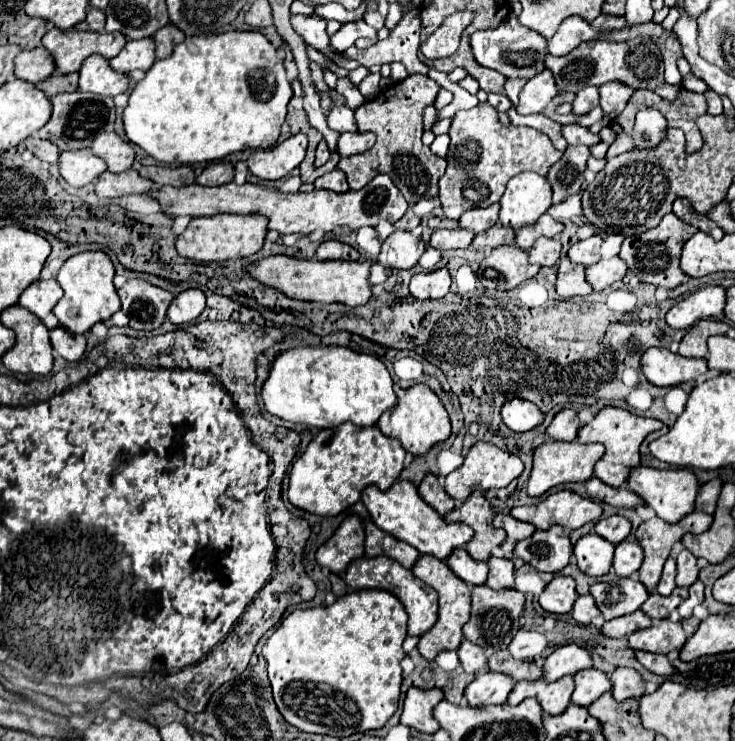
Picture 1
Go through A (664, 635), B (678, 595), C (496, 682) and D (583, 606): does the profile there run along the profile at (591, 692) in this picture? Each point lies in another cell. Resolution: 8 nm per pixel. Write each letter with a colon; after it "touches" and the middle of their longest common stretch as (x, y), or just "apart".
A: apart
B: apart
C: apart
D: apart

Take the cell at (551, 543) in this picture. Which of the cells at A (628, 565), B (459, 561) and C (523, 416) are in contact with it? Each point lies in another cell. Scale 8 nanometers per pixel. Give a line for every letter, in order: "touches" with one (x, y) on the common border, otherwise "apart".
A: apart
B: apart
C: apart

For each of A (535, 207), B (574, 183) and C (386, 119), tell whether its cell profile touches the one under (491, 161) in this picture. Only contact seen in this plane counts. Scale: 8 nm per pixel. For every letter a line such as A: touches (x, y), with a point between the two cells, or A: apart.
A: touches (517, 174)
B: touches (554, 163)
C: touches (441, 176)

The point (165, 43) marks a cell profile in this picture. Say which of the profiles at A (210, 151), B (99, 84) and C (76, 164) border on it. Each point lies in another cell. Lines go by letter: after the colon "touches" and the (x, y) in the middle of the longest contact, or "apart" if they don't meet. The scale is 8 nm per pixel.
A: touches (173, 50)
B: apart
C: apart

